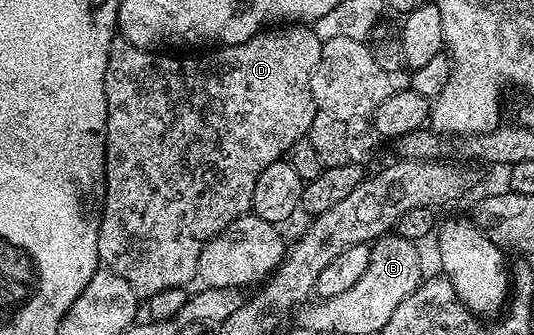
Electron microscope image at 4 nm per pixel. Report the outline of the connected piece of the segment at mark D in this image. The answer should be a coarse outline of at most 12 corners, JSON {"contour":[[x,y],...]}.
{"contour":[[115,38],[100,263],[194,283],[309,135],[323,41]]}

